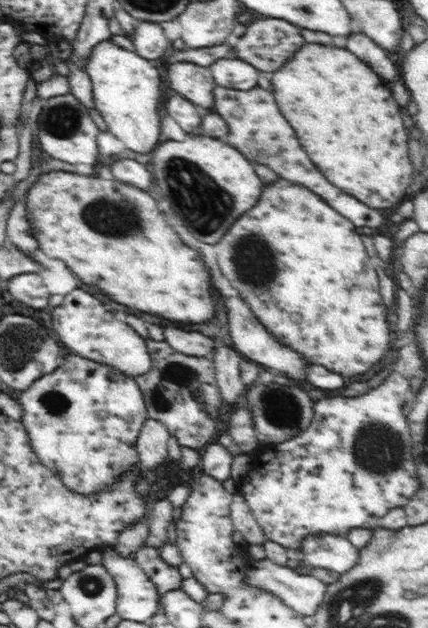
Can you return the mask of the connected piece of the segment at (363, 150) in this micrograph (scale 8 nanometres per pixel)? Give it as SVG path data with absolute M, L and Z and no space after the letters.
M304 43L290 60L273 72L269 81L279 111L296 130L304 152L334 186L374 209L392 208L405 200L406 188L412 182L406 128L402 124L398 102L375 70L348 49Z

